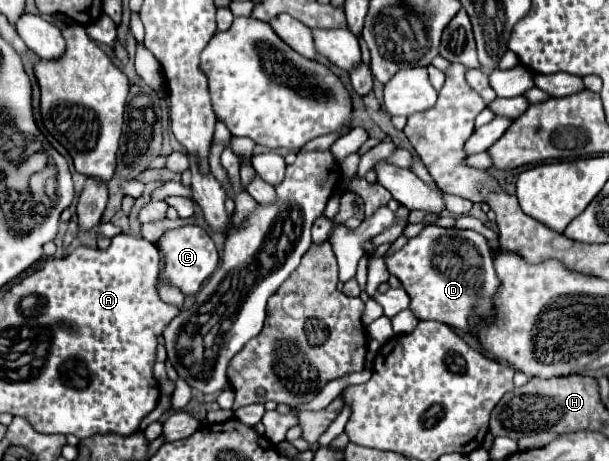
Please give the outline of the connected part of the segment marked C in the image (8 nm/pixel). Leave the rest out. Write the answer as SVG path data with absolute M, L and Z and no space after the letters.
M189 224L189 226L175 228L175 230L165 230L163 236L155 244L159 248L159 254L165 258L163 280L169 282L171 286L179 288L185 296L197 294L201 284L217 270L217 264L219 264L217 248L213 244L211 236L201 226Z

